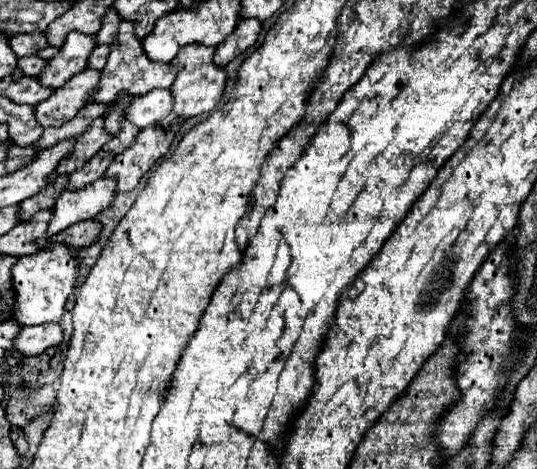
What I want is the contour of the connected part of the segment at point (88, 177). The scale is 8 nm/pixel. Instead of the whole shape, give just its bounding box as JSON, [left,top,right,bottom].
[65,151,113,191]

